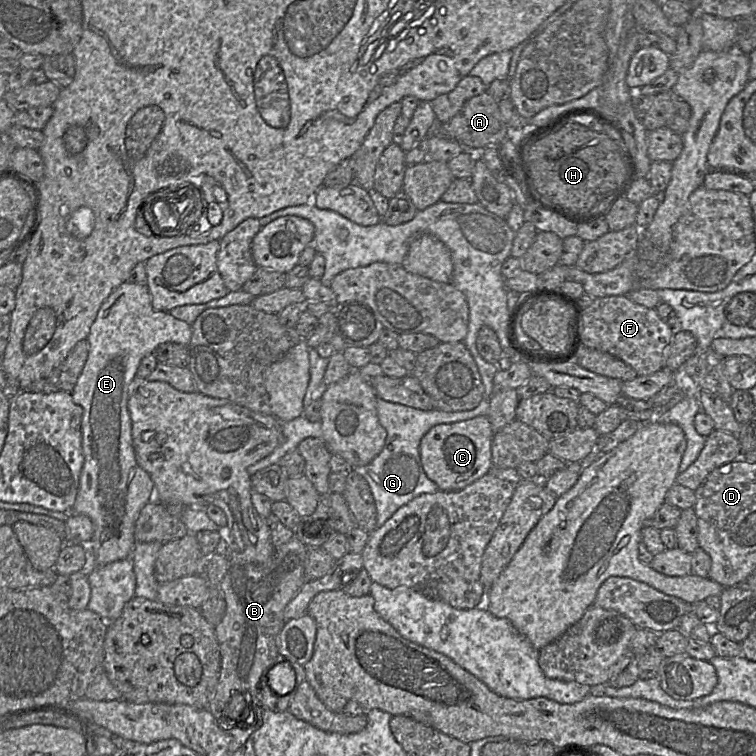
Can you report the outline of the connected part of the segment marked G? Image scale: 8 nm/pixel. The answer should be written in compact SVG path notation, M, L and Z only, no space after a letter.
M378 398L378 419L387 432L385 446L371 463L355 468L356 473L365 478L371 489L377 512L377 528L391 518L400 507L414 498L421 494L432 494L439 491L438 486L426 476L422 467L419 447L423 436L436 425L487 416L488 399L483 398L480 404L472 410L442 412L438 410L424 411Z

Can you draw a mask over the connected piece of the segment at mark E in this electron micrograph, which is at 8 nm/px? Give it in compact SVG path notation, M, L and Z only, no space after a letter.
M124 282L119 285L102 303L97 316L90 327L90 332L86 338L89 344L88 357L85 365L77 379L77 382L71 391L71 396L75 404L83 409L82 417L82 450L84 455L84 463L80 474L79 488L76 500L71 511L71 514L85 515L89 517L94 526L94 532L91 539L86 543L80 543L84 546L87 557L86 572L92 571L95 568L107 565L109 563L123 560L130 557L130 554L135 545L134 528L135 523L141 509L150 501L154 499L154 483L149 474L144 471L136 461L136 455L133 447L132 440L132 422L128 410L129 388L132 381L137 376L137 370L141 360L153 353L157 346L165 342L179 343L188 345L192 337L192 326L182 320L173 317L169 312L157 311L153 308L151 302L151 295L146 284L135 284L131 282Z

